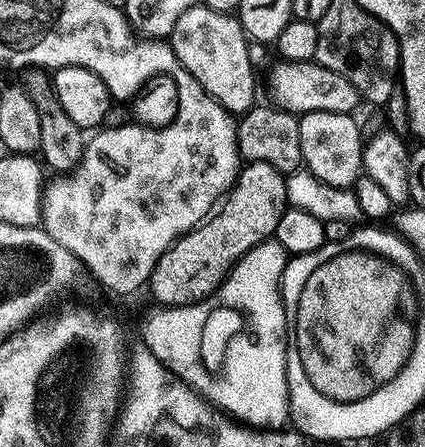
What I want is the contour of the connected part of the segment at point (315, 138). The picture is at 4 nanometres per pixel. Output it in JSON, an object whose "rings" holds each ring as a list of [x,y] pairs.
{"rings":[[[314,111],[298,116],[303,167],[334,187],[350,188],[363,171],[364,136],[359,136],[354,114]]]}

